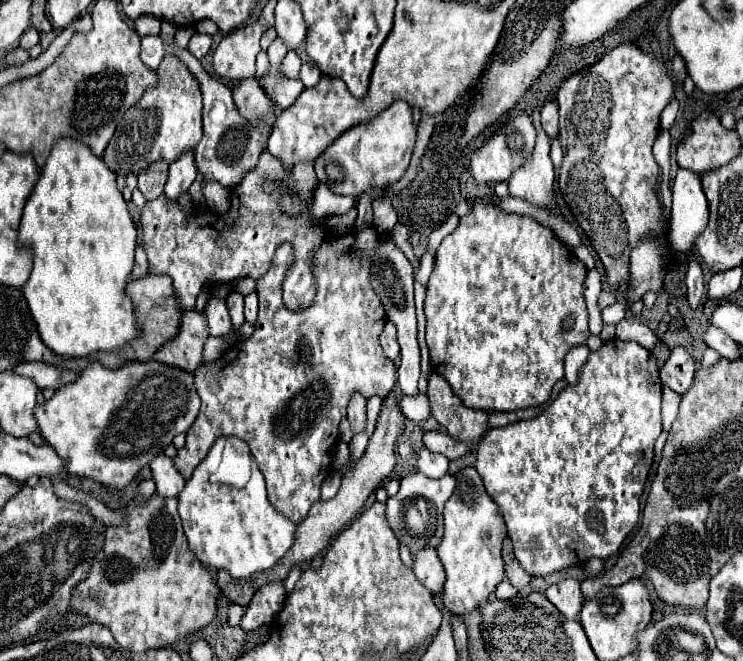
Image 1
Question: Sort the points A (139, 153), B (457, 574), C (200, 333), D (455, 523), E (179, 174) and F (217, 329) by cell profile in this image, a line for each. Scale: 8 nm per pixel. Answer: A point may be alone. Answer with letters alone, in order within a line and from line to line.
A
B D
C
E
F

